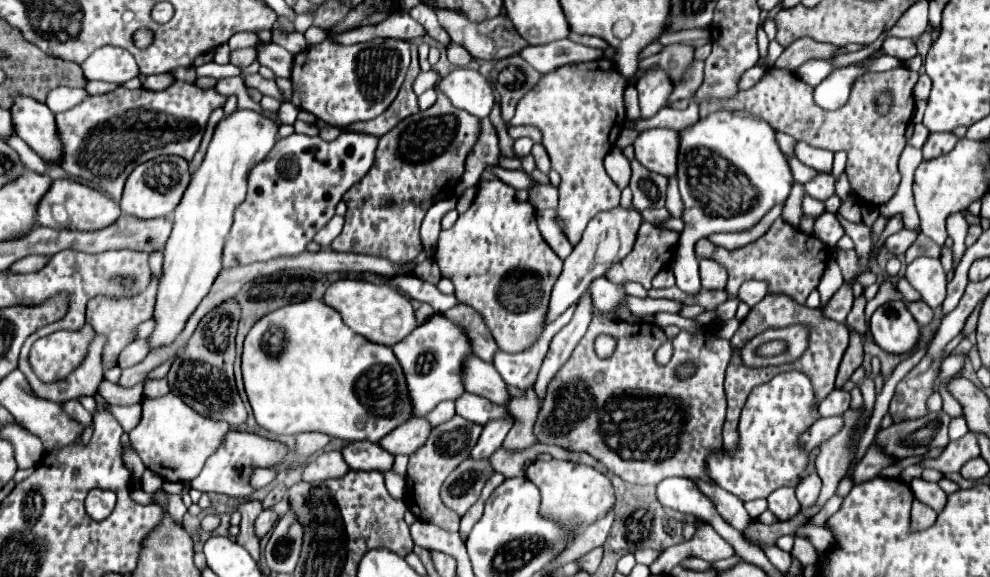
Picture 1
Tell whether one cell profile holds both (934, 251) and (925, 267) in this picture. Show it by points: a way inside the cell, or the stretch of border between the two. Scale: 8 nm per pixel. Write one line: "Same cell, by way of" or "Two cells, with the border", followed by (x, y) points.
Two cells, with the border (905, 264), (911, 264), (916, 258), (919, 258), (923, 255), (932, 258), (939, 258)

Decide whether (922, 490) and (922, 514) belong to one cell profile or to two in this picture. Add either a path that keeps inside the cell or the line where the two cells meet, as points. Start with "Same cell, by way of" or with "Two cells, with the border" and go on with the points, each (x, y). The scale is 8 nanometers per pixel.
Two cells, with the border (915, 499), (918, 499), (920, 502), (922, 502), (922, 504), (932, 507), (934, 509), (934, 512), (938, 513)

